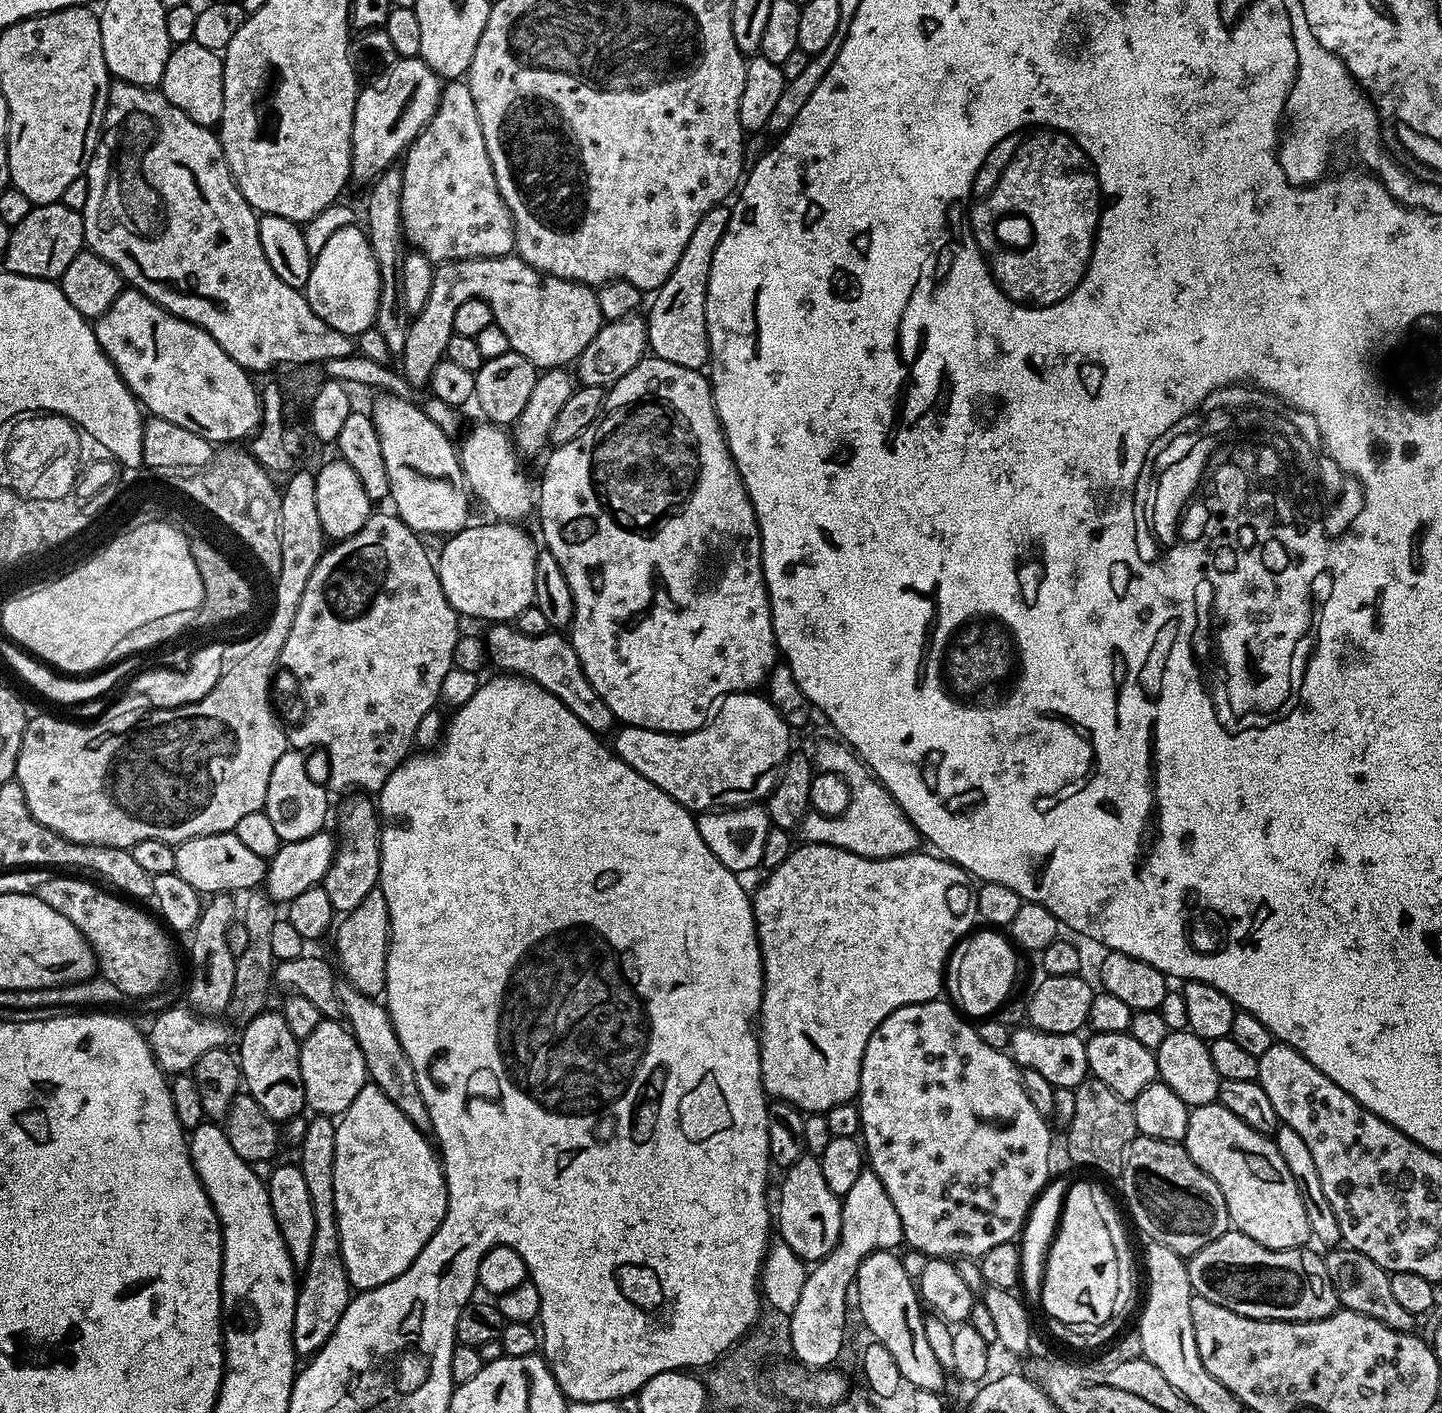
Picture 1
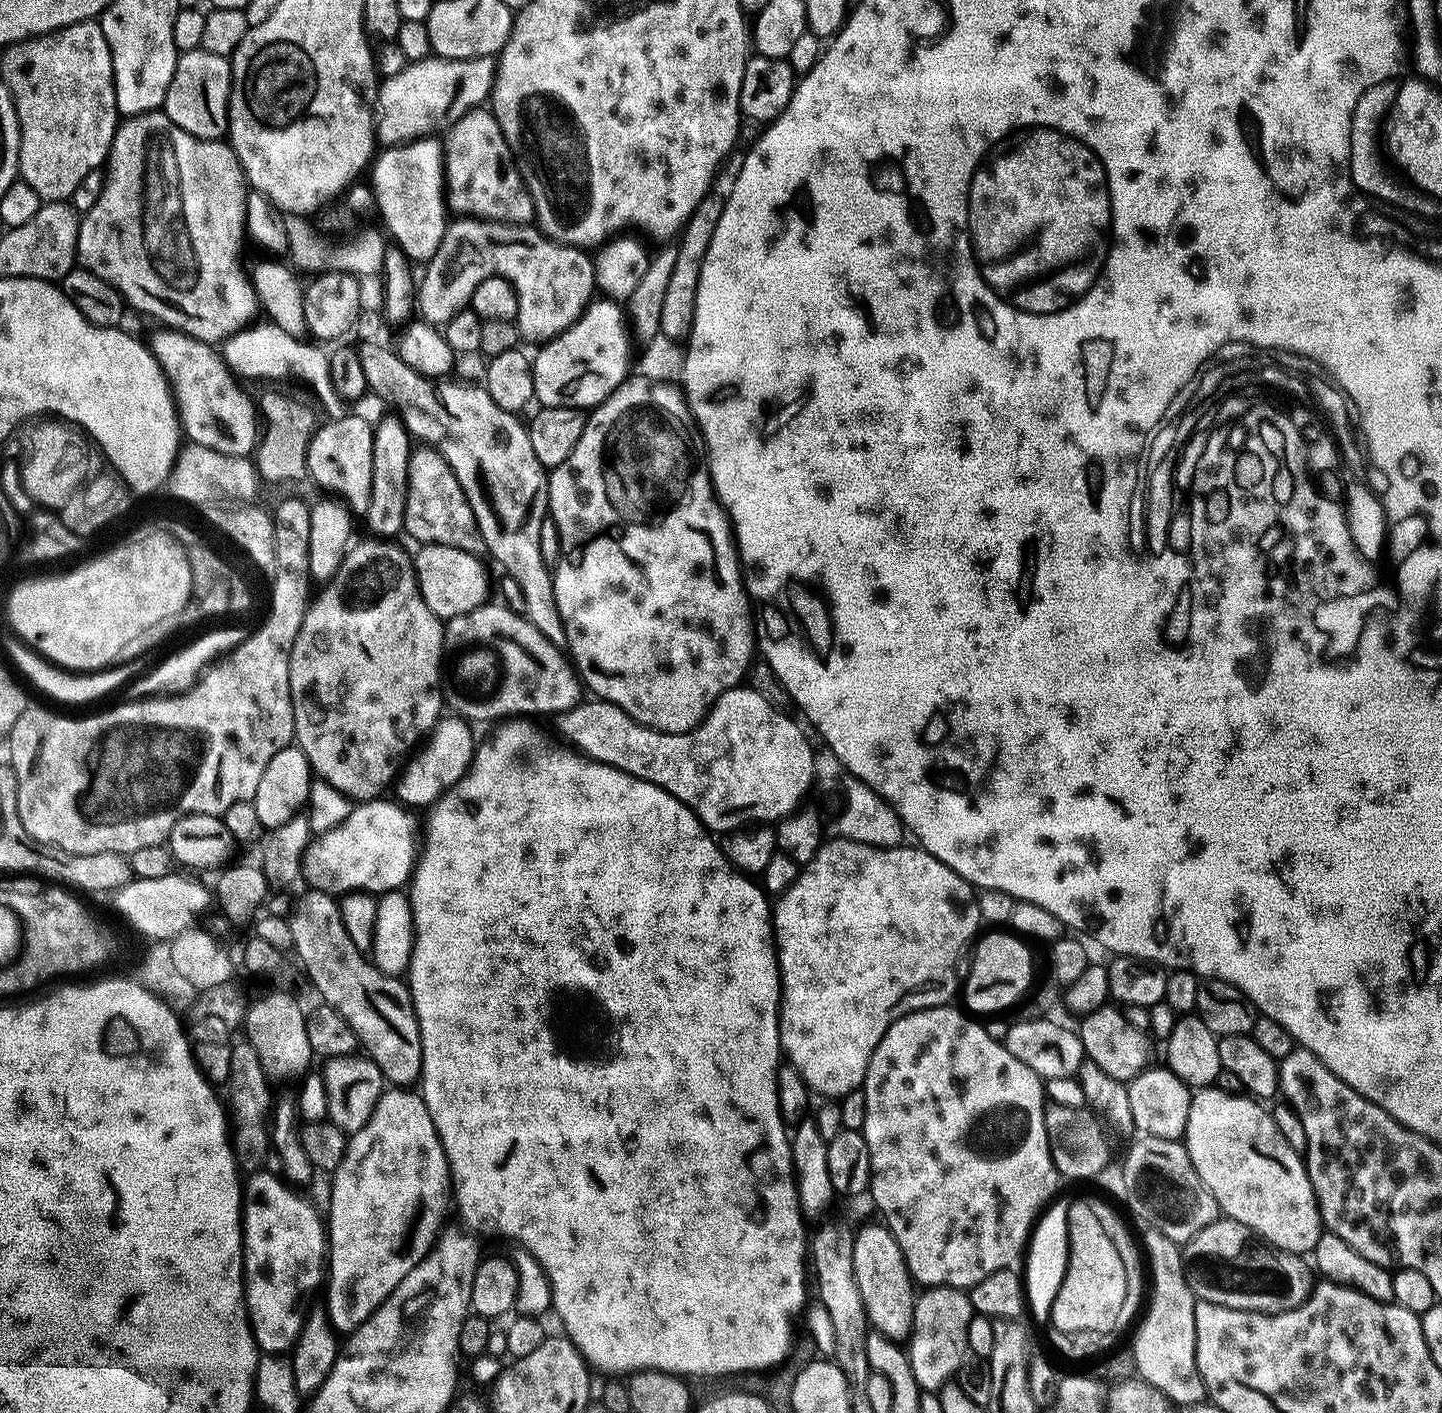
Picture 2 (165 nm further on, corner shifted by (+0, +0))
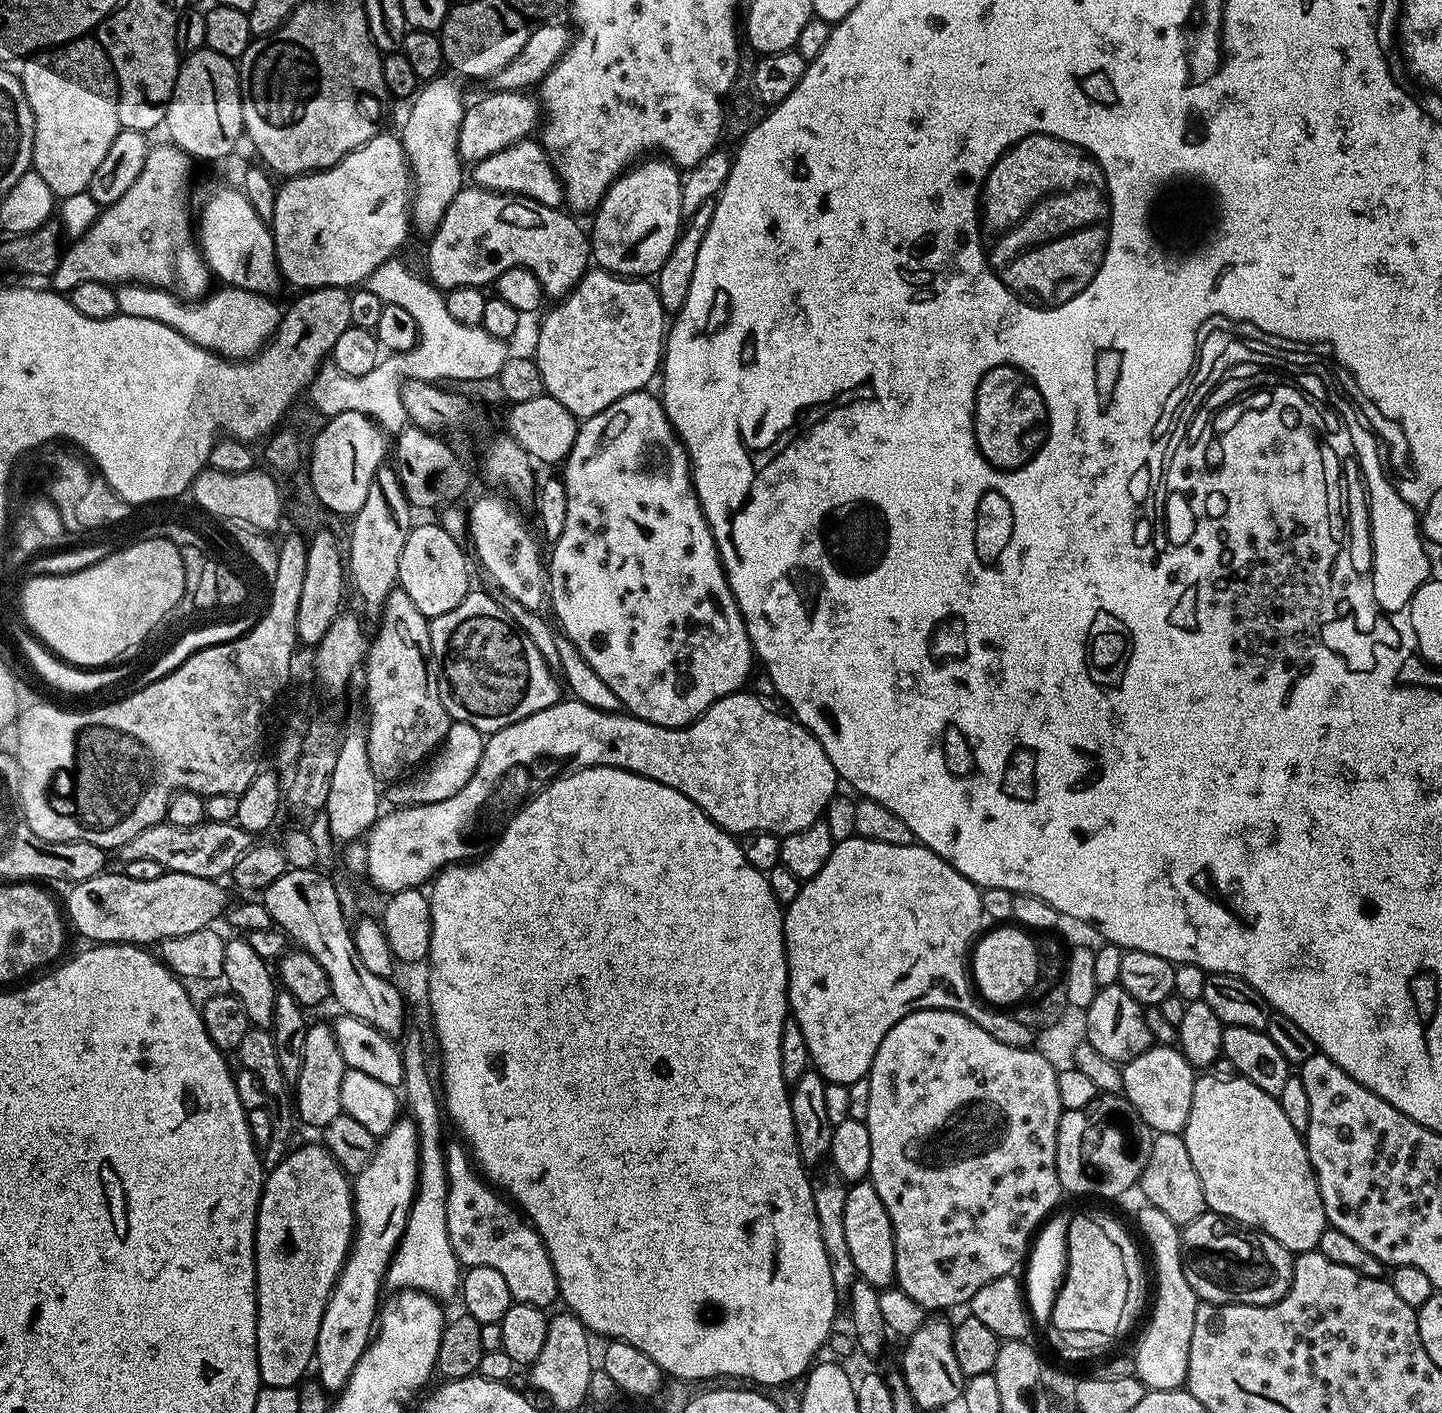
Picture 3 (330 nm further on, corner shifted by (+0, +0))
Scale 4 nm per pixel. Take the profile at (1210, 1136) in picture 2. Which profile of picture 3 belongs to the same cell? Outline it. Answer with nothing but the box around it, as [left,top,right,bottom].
[1182,1074,1326,1254]

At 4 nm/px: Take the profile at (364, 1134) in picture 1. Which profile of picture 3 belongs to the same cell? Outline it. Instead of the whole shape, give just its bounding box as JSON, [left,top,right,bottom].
[314,1118,420,1394]

